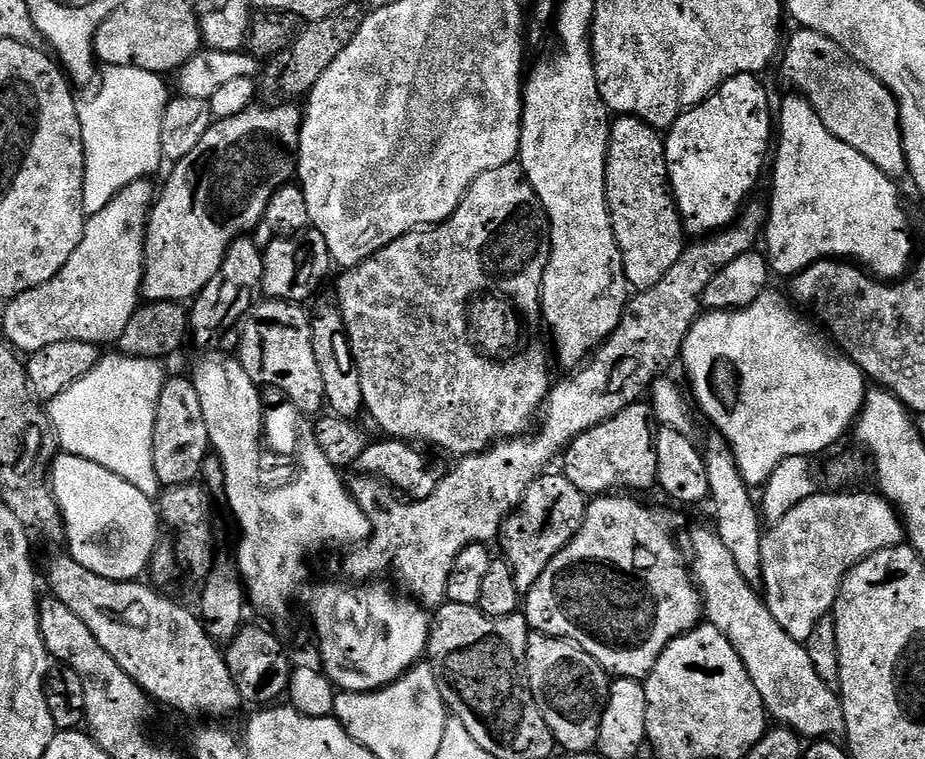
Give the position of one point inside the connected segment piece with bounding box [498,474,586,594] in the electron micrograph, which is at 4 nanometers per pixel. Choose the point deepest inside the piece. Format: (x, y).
(552, 510)

